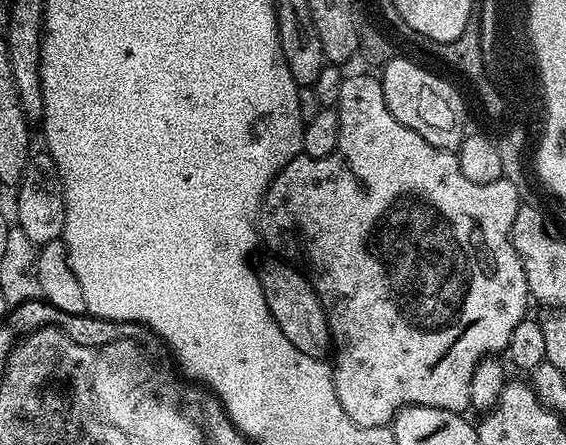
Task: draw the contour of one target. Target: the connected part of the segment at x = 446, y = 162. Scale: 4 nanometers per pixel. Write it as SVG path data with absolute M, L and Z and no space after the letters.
M347 74L340 85L336 110L340 117L340 141L333 153L323 159L313 159L299 153L295 159L288 161L288 165L284 165L284 169L280 169L280 173L270 182L258 210L256 226L261 242L267 243L277 258L298 268L318 294L330 326L336 397L340 397L340 406L344 413L348 413L352 422L365 427L384 427L393 424L394 416L403 407L413 406L465 412L470 407L468 385L472 381L476 365L484 358L505 352L508 337L512 337L512 329L516 329L516 325L520 325L520 321L527 318L526 303L531 302L522 262L510 240L512 221L516 221L520 206L516 187L505 178L492 181L488 185L476 185L476 181L468 181L468 177L460 173L455 152L428 145L428 141L424 141L420 133L412 133L408 125L400 125L400 121L396 121L396 117L388 113L388 105L384 105L381 78Z

